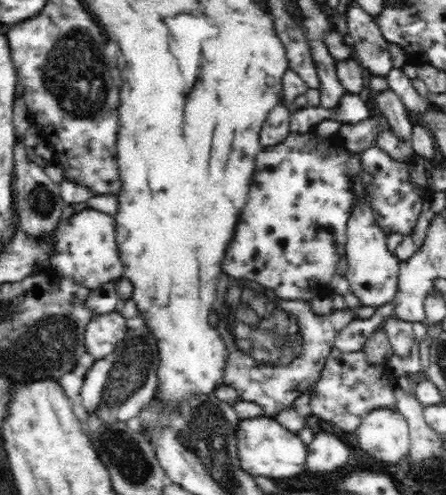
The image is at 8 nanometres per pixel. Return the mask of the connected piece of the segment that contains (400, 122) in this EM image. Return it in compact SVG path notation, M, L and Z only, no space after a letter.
M391 88L376 97L372 97L371 103L373 108L377 108L382 112L382 116L388 122L388 127L385 128L390 129L400 140L411 141L413 123L409 120L407 107Z

